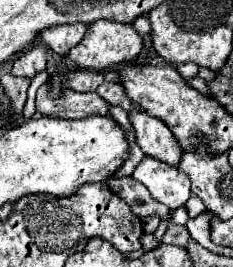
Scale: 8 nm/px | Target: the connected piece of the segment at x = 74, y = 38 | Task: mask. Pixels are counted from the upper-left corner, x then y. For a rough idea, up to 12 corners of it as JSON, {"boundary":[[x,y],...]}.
{"boundary":[[85,23],[41,31],[47,47],[67,55],[87,33]]}

